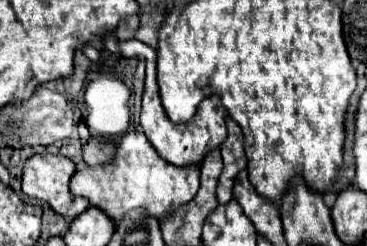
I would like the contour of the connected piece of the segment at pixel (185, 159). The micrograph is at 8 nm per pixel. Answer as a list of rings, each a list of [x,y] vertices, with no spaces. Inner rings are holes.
[[[136,39],[119,41],[119,48],[124,57],[139,55],[141,59],[147,60],[147,78],[145,78],[145,92],[143,92],[143,110],[141,110],[141,128],[147,140],[153,144],[157,154],[177,166],[177,168],[193,168],[203,162],[203,158],[213,152],[215,148],[221,148],[221,144],[227,138],[227,126],[225,126],[225,110],[217,96],[211,96],[209,100],[201,102],[201,108],[197,110],[197,116],[189,124],[173,124],[167,116],[165,110],[161,108],[159,100],[159,87],[157,84],[157,54],[156,50],[143,44]]]

